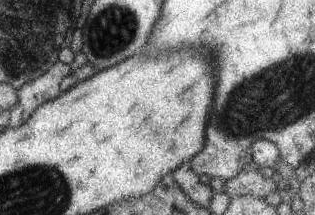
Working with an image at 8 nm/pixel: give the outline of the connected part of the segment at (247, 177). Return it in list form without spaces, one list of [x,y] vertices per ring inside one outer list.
[[[255,165],[243,166],[235,177],[224,182],[224,193],[230,198],[250,195],[254,198],[267,199],[277,190],[276,183],[271,178],[263,177]]]

